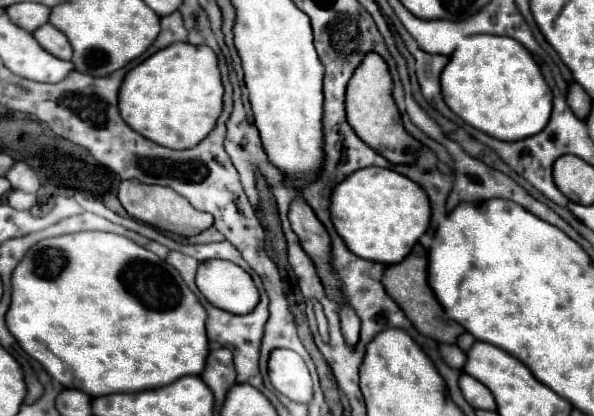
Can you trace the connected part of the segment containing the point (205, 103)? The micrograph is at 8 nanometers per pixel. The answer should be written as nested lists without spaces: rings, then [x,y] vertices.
[[[177,43],[169,45],[169,49],[161,49],[141,65],[131,69],[125,75],[125,81],[119,89],[119,111],[121,117],[131,125],[137,133],[151,139],[153,143],[169,149],[191,149],[201,143],[213,129],[223,111],[223,83],[217,65],[217,55],[207,45],[191,45]]]

